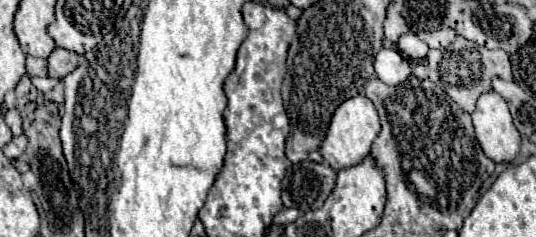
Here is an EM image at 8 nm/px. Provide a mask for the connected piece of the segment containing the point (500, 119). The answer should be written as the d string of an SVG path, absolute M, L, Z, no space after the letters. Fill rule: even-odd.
M494 90L484 92L472 112L476 140L494 162L512 162L520 150L520 134L512 122L508 106Z

